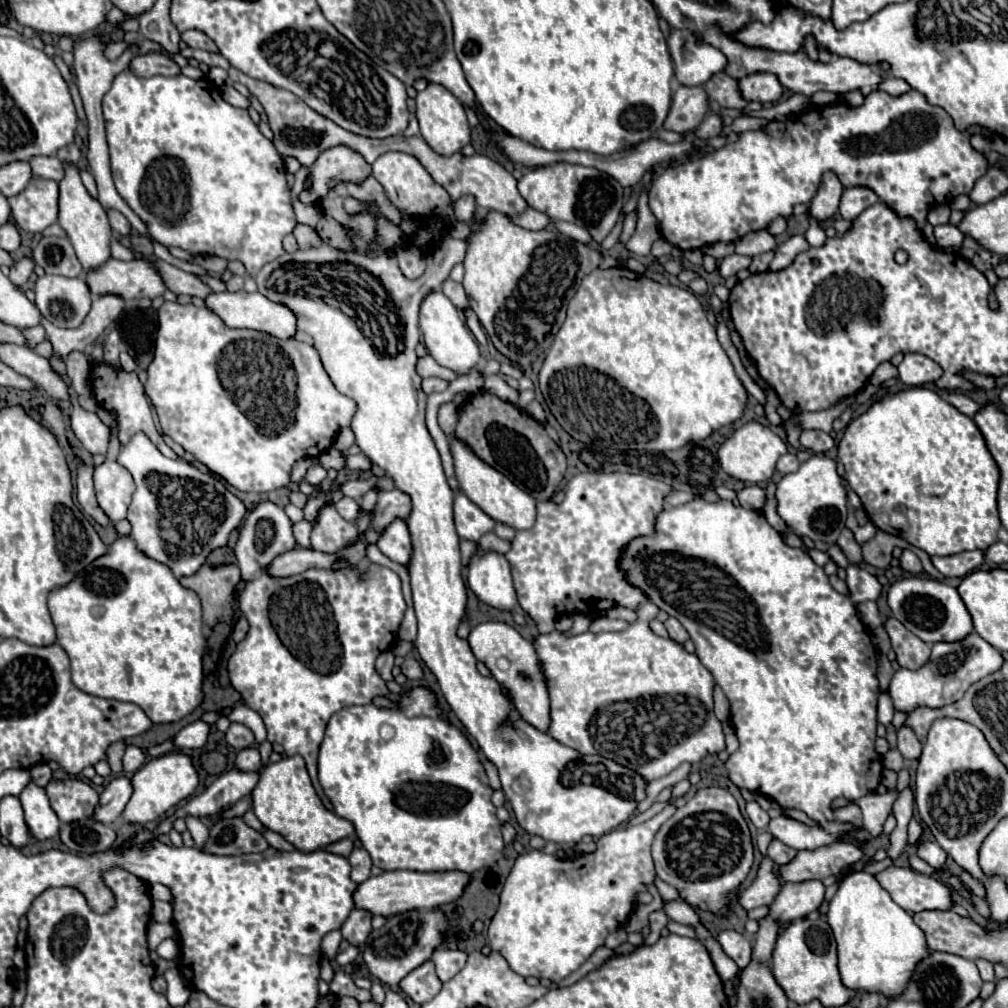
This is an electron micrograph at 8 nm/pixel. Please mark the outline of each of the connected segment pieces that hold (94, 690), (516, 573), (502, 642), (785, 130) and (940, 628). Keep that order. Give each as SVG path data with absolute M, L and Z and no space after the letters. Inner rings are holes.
M119 536L107 550L105 556L99 556L97 560L93 560L93 564L89 564L89 568L85 568L85 572L81 572L81 576L75 576L69 584L55 588L49 594L49 612L53 618L53 624L57 628L57 644L67 652L69 660L71 660L71 674L73 674L73 684L93 696L99 698L113 698L113 700L121 700L121 702L133 702L137 706L141 706L145 710L145 714L151 718L151 722L161 724L161 722L177 722L183 716L187 716L189 712L193 712L201 700L203 700L203 690L201 690L201 682L203 682L203 668L201 668L201 656L205 652L205 638L201 636L201 600L199 596L181 586L179 580L173 576L171 568L145 556L129 536Z
M585 472L577 474L565 486L563 502L537 502L537 522L531 530L519 530L511 540L511 550L505 554L513 584L517 590L519 606L535 620L539 632L553 632L555 620L561 616L585 614L597 616L603 610L623 606L637 610L639 604L647 602L645 592L637 592L633 584L625 580L621 572L621 552L629 546L629 540L637 536L647 536L655 528L655 518L665 506L665 496L673 488L665 482L639 476L639 474L605 474L605 472Z
M485 622L471 628L471 634L467 638L471 652L477 660L481 660L491 676L509 692L509 698L513 706L521 712L523 720L539 728L541 732L547 732L549 728L549 696L547 686L543 680L543 674L537 666L537 654L529 640L525 640L513 626L507 626L503 622Z
M877 90L877 92L871 92L869 96L865 96L865 102L861 106L847 106L845 102L837 102L837 104L827 104L827 106L809 106L805 112L789 118L789 120L773 120L773 122L767 122L767 126L759 128L759 130L749 130L749 132L741 132L739 134L739 140L737 142L731 142L731 144L725 144L723 148L719 150L713 150L711 154L703 156L703 158L695 158L691 162L685 162L685 164L679 164L679 166L673 166L673 168L667 168L659 178L655 178L651 190L649 190L649 208L653 212L653 216L657 218L659 222L659 228L661 228L661 234L663 238L673 244L675 248L679 250L691 250L691 248L703 248L703 246L709 246L709 244L715 244L715 242L737 242L739 238L743 238L745 234L749 232L757 232L757 230L765 230L777 216L783 216L783 218L791 218L793 216L793 206L795 204L801 204L801 202L811 202L811 198L817 194L819 190L819 184L821 184L821 176L825 172L835 172L841 180L841 184L845 188L851 188L851 186L863 186L863 188L869 188L873 190L879 200L883 204L889 204L889 208L893 208L893 212L897 212L901 218L911 218L915 220L917 228L923 230L925 226L925 216L927 216L927 210L933 206L933 204L949 204L953 198L961 196L961 194L969 194L975 186L975 182L985 176L989 168L989 162L985 158L985 154L977 152L971 142L969 142L969 134L967 132L961 132L955 128L951 116L943 110L943 108L937 108L933 104L929 104L925 100L925 96L921 96L921 92L905 92L901 96L891 96L883 90Z
M923 576L901 578L891 584L887 592L887 604L891 608L893 618L897 618L909 632L913 632L927 644L935 644L941 640L957 642L973 632L971 616L959 592L941 580L923 578Z

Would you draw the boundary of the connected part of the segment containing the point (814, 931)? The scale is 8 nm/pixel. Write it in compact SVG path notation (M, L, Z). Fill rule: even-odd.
M797 918L795 922L789 922L789 926L777 938L771 958L771 972L789 1000L795 1004L807 1004L817 998L823 1006L843 1006L855 996L855 992L845 988L839 980L837 944L825 918Z

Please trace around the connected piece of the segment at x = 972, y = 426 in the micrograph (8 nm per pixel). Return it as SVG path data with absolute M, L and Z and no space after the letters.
M915 386L883 396L873 402L865 414L849 422L837 448L851 488L861 498L869 520L879 530L905 534L903 540L907 544L919 546L929 556L951 556L977 548L987 550L987 546L997 542L997 530L1001 526L997 512L999 468L977 424L945 402L937 392Z

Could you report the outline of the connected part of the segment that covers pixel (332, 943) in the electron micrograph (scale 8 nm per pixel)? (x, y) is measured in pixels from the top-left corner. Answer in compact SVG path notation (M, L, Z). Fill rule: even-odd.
M333 930L329 934L323 936L323 942L321 942L321 952L327 956L327 958L333 958L339 950L339 944L341 944L341 932L339 930Z

